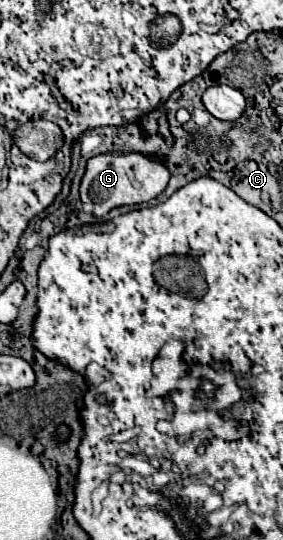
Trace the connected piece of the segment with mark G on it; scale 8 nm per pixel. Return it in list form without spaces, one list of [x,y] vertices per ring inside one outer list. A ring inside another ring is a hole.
[[[141,153],[127,155],[97,155],[87,161],[87,169],[79,187],[81,203],[93,205],[93,215],[103,217],[115,207],[139,205],[155,199],[169,183],[169,171],[159,157],[147,157]]]

